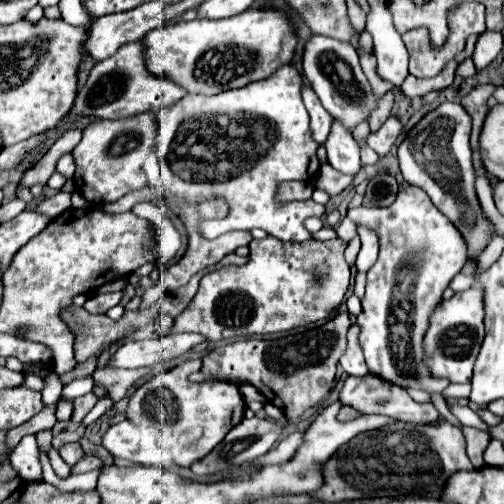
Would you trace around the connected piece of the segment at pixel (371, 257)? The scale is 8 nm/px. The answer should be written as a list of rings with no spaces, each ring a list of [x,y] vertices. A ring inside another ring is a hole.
[[[360,228],[358,234],[362,238],[362,248],[360,248],[360,254],[356,258],[356,266],[358,266],[360,272],[368,272],[368,268],[378,258],[378,250],[380,250],[378,236],[376,236],[376,232],[372,228]]]

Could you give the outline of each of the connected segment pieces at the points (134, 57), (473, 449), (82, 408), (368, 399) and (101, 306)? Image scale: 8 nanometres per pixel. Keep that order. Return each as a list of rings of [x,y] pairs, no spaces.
[[[136,40],[124,44],[114,56],[98,62],[92,68],[84,88],[76,96],[74,108],[70,110],[68,118],[76,118],[76,116],[94,116],[94,118],[110,118],[110,120],[126,118],[132,114],[172,106],[186,94],[188,92],[182,86],[178,86],[174,80],[164,76],[154,76],[152,72],[148,72],[144,64],[144,42]]]
[[[464,426],[462,432],[466,438],[466,454],[468,454],[470,462],[474,464],[474,468],[482,468],[484,466],[482,454],[484,454],[486,446],[490,444],[490,434],[480,432],[476,428],[468,428],[468,426]]]
[[[88,392],[88,394],[84,394],[84,396],[80,396],[80,398],[76,398],[74,400],[74,414],[72,414],[72,422],[82,422],[82,418],[94,408],[94,404],[98,402],[98,396],[94,394],[94,392]]]
[[[366,374],[362,378],[348,376],[340,390],[340,404],[350,406],[350,408],[358,410],[360,414],[384,414],[384,416],[392,416],[392,418],[398,418],[404,422],[416,422],[416,424],[434,422],[440,416],[438,410],[434,408],[434,404],[420,404],[420,402],[412,400],[404,388],[384,382],[382,378],[378,378],[374,374]]]
[[[108,292],[108,294],[96,294],[92,298],[86,300],[84,308],[90,312],[90,314],[106,314],[108,308],[120,304],[122,300],[122,292]]]

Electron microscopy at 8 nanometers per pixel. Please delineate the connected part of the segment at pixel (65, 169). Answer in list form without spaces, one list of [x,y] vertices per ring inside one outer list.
[[[70,154],[60,156],[58,162],[56,162],[56,170],[58,170],[66,180],[70,180],[70,178],[74,176],[74,158],[72,158]]]

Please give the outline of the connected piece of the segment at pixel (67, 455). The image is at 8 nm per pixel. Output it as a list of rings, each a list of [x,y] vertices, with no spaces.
[[[72,442],[72,444],[62,446],[62,448],[60,448],[60,456],[62,456],[62,460],[64,460],[66,464],[74,466],[74,464],[76,464],[76,462],[78,462],[78,460],[84,456],[80,442]]]

